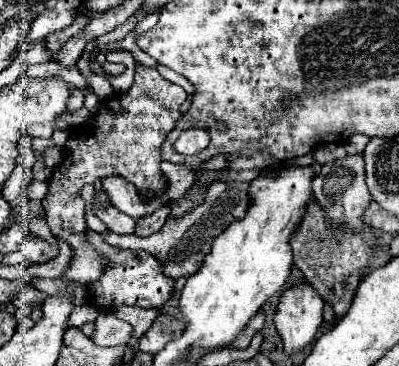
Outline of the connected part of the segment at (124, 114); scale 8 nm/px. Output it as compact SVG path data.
M136 65L136 77L132 87L126 93L116 93L104 101L100 101L100 111L98 115L94 115L90 121L72 127L70 129L70 139L66 141L66 159L62 161L62 165L58 165L48 181L50 189L46 193L46 197L42 199L44 211L46 211L46 223L52 229L54 237L58 241L64 241L72 247L72 257L68 267L62 273L62 281L64 283L76 283L80 287L90 287L92 283L96 283L100 279L100 275L108 269L110 261L106 257L102 257L94 245L88 241L88 227L86 227L86 201L82 199L80 191L84 185L88 183L98 183L110 175L120 175L124 177L128 183L132 183L138 189L138 195L144 199L154 199L154 197L162 197L164 191L168 189L168 181L166 175L160 171L160 163L162 163L162 143L166 141L168 133L174 129L174 123L182 117L180 105L186 99L186 91L178 85L172 85L170 81L166 81L156 67L140 67Z

